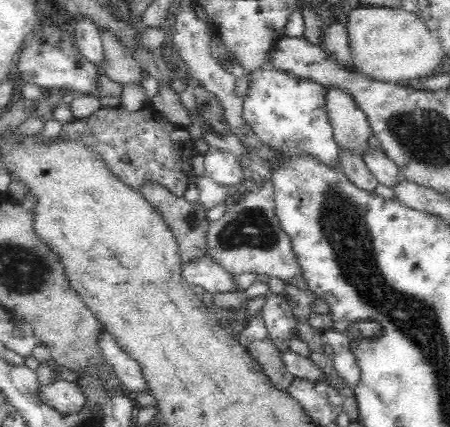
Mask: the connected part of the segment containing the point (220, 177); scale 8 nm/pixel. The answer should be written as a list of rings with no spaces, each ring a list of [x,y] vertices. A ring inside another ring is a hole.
[[[210,146],[204,155],[203,165],[208,176],[231,191],[249,180],[246,169],[242,169],[240,161],[232,153],[214,146]]]

